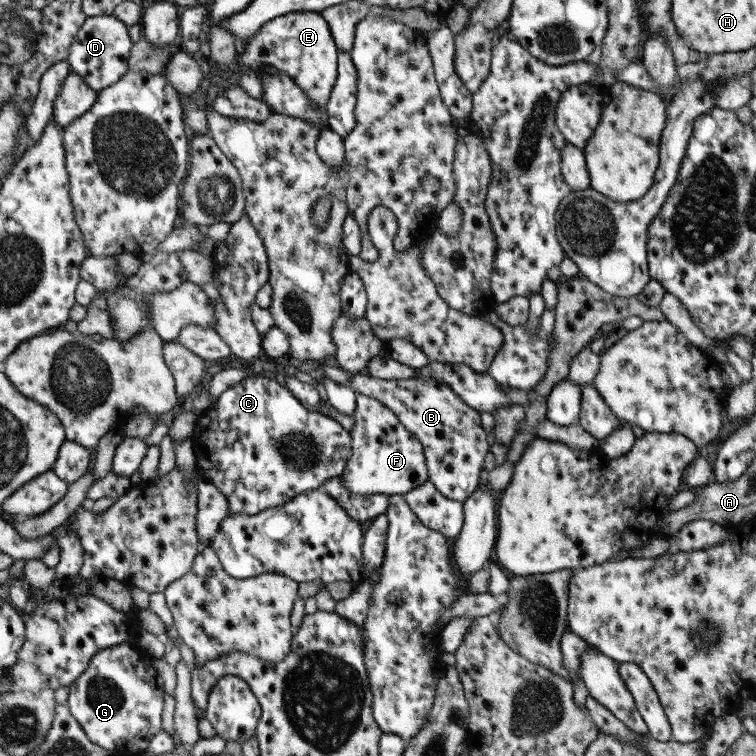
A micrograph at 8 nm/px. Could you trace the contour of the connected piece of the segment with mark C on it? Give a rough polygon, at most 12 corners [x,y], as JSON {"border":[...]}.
{"border":[[246,376],[197,418],[197,478],[255,516],[339,477],[351,436]]}

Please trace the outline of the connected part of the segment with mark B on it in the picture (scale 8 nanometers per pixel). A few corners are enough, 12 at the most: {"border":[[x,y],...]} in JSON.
{"border":[[350,372],[417,438],[428,481],[462,503],[489,451],[447,385]]}

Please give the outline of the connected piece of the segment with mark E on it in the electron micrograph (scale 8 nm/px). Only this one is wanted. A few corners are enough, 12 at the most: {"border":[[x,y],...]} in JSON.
{"border":[[320,13],[268,20],[241,54],[325,106],[338,51]]}

